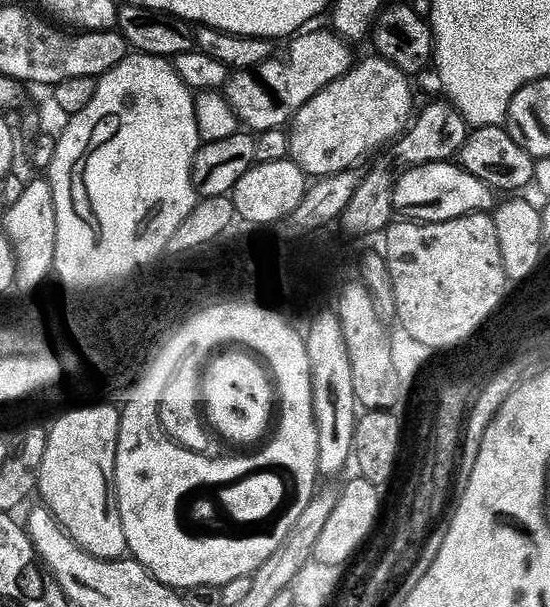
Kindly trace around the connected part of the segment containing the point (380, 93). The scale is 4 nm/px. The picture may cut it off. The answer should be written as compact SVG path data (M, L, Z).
M370 55L370 60L358 59L347 74L328 84L319 94L311 98L298 111L291 121L289 134L289 155L293 163L305 171L306 177L324 178L337 176L340 172L356 169L357 163L364 156L369 156L380 144L389 146L410 127L414 119L413 88L409 85L410 77L391 62L380 56Z

